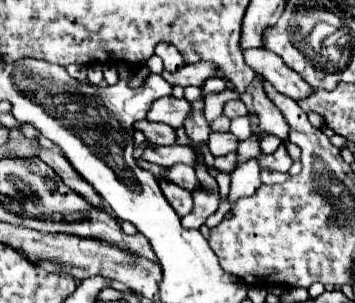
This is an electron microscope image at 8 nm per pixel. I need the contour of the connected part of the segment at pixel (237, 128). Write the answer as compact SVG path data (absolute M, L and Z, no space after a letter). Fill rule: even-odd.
M240 116L240 118L234 118L232 120L232 126L230 126L230 132L238 138L238 140L246 140L252 132L250 132L250 122L248 122L248 116Z

